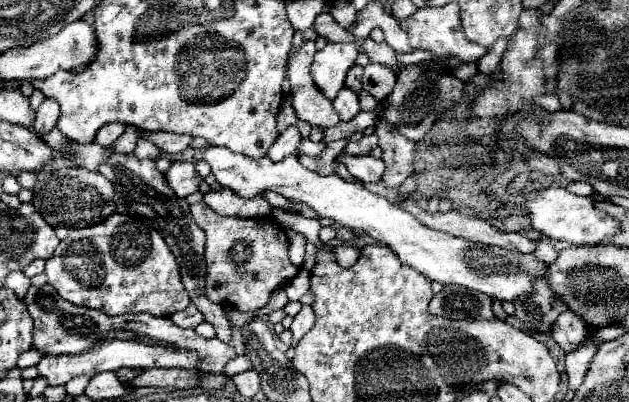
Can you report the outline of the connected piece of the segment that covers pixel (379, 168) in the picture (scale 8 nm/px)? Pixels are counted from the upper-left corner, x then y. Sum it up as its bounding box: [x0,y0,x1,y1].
[337,154,383,184]

